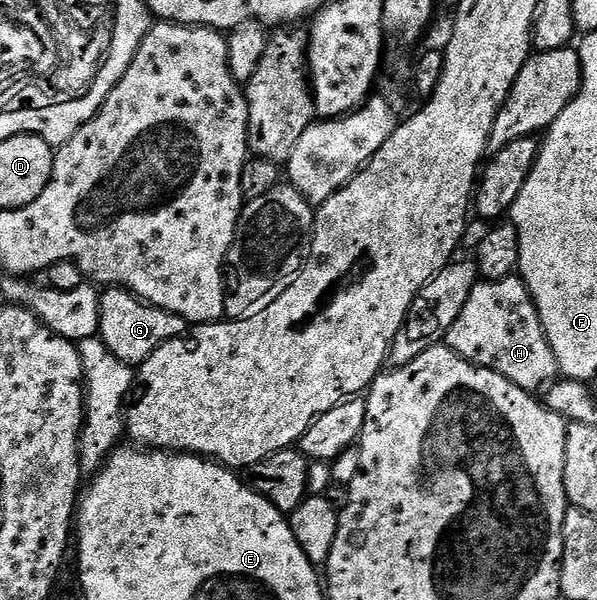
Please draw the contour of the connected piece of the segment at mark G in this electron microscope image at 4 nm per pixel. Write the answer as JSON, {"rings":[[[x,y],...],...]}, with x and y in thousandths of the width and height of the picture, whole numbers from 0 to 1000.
{"rings":[[[179,478],[166,490],[166,567],[203,598],[203,605],[231,612],[276,572],[308,560],[315,553],[317,538],[303,525],[265,515],[245,502],[218,488],[213,482]]]}

